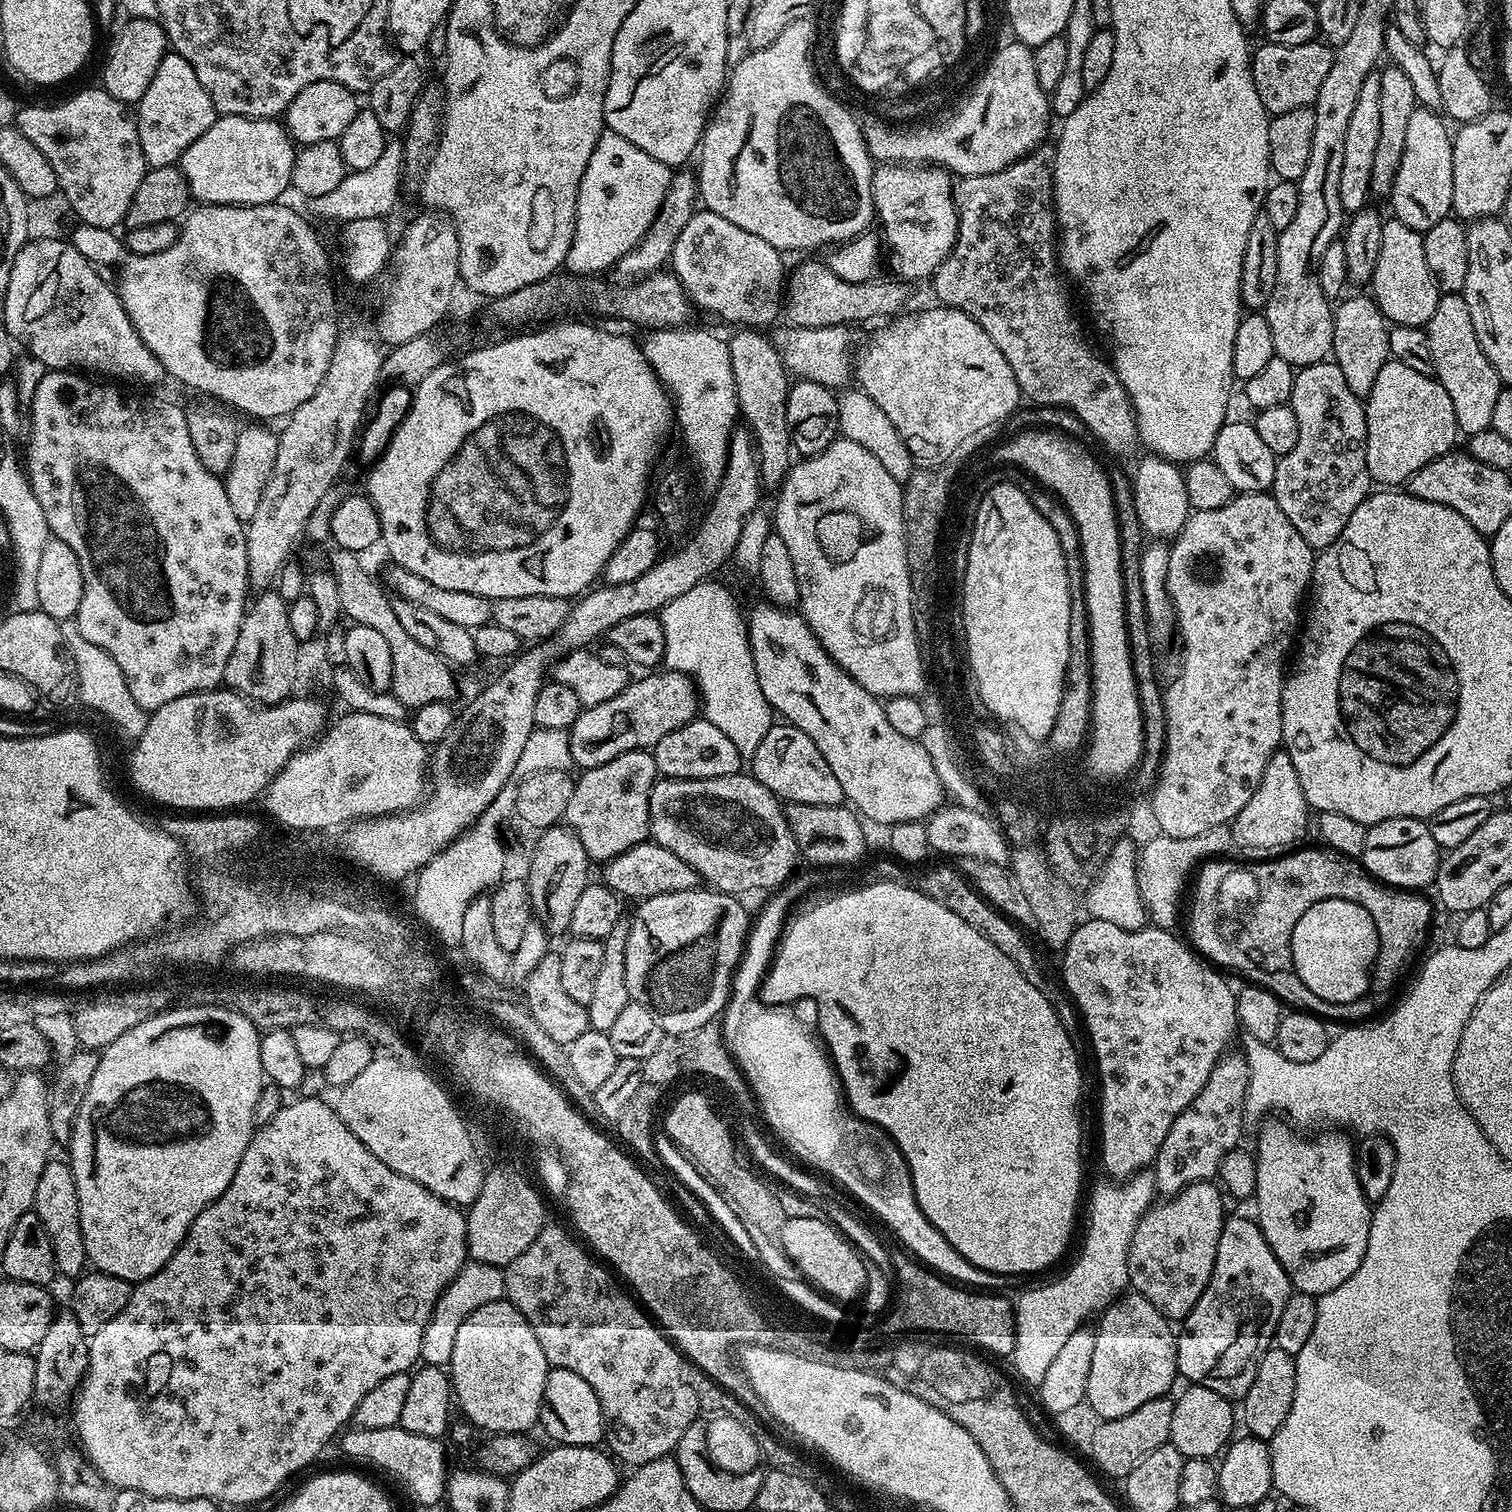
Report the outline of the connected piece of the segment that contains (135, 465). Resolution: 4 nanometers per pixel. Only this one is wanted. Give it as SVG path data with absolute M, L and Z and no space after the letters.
M48 370L38 382L30 401L32 425L29 423L26 428L26 471L34 490L34 498L38 498L42 505L42 514L46 514L49 533L55 539L66 542L66 546L78 554L78 566L82 566L84 585L82 602L74 619L82 638L86 638L86 642L94 642L94 646L106 650L106 654L118 662L118 670L122 670L134 702L138 702L138 706L151 714L166 706L166 702L174 702L174 698L182 698L191 692L210 692L213 688L221 687L226 662L234 651L234 642L238 642L238 630L242 626L248 592L250 593L246 524L230 507L223 479L202 466L202 461L194 450L194 442L190 442L190 430L186 430L183 407L179 408L168 400L155 400L152 396L131 396L120 388L95 384L92 380L95 379L76 370Z

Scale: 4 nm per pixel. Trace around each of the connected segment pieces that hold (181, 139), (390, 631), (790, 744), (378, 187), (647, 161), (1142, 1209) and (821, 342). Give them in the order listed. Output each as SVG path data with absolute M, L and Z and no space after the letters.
M171 50L165 54L162 62L158 62L158 71L154 73L146 94L142 94L139 104L135 105L134 115L148 168L176 164L190 142L198 142L198 138L202 138L202 134L206 134L206 130L210 130L218 118L210 94L202 82L198 82L198 74L194 74L194 66Z
M336 548L333 551L332 565L330 571L332 577L338 582L338 594L342 598L342 613L345 617L349 616L352 624L361 624L362 626L374 626L374 630L378 630L378 634L382 634L382 638L386 638L386 646L390 650L390 666L392 667L392 695L398 698L398 702L404 704L405 709L415 710L422 706L430 706L430 702L451 701L452 695L456 692L456 680L452 677L453 669L448 661L443 660L434 650L426 650L426 646L422 646L422 642L417 642L409 632L403 628L402 622L394 614L394 606L392 605L393 597L364 569L364 564L359 555L354 552L347 552L344 548Z
M787 722L773 723L772 729L762 738L758 750L750 757L751 775L756 777L766 790L780 797L788 804L821 804L822 806L840 806L845 803L844 791L834 778L834 770L826 766L826 758L818 754L818 746L802 734L794 725Z
M392 138L385 141L382 155L374 166L367 167L366 170L349 171L337 189L308 200L306 206L310 213L326 220L340 220L339 223L342 224L362 218L384 218L398 200L402 174L404 175L404 143L401 139Z
M601 132L594 146L594 154L590 154L590 162L586 162L586 174L582 174L582 182L578 186L574 238L564 259L564 268L569 273L580 276L600 274L607 264L608 267L615 265L627 252L634 250L634 246L638 246L646 230L650 230L666 198L672 174L673 169L669 165L658 162L658 158L650 158L650 154L634 146L634 142L626 142L626 138L622 138L616 132Z
M1147 1168L1128 1178L1123 1182L1108 1182L1104 1186L1096 1187L1088 1204L1088 1224L1084 1234L1083 1248L1077 1256L1074 1264L1060 1279L1034 1288L1024 1293L1015 1301L1014 1311L1016 1314L1016 1338L1015 1349L1012 1351L1010 1362L1014 1364L1019 1376L1032 1386L1038 1386L1047 1367L1054 1362L1055 1355L1062 1350L1066 1341L1074 1330L1083 1327L1087 1323L1086 1318L1094 1312L1099 1313L1108 1307L1115 1299L1119 1299L1129 1287L1128 1262L1130 1242L1133 1240L1134 1230L1141 1218L1151 1208L1155 1201L1156 1173Z
M846 324L818 326L817 328L780 328L771 333L772 344L780 352L784 367L793 377L801 380L818 382L833 390L845 387L847 380L854 376L854 344L852 348L853 329Z

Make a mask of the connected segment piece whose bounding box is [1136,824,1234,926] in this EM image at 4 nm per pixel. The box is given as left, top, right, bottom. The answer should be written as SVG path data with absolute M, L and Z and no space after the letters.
M1228 824L1211 827L1193 838L1170 838L1156 834L1144 846L1141 845L1136 862L1137 884L1153 921L1160 926L1170 924L1178 914L1178 897L1181 896L1182 889L1187 889L1191 874L1205 860L1227 855L1233 846L1232 828Z

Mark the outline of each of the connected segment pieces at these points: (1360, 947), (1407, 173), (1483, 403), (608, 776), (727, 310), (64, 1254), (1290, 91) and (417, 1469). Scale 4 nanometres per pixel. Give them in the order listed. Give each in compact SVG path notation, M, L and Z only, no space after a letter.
M1323 900L1310 906L1292 931L1292 964L1298 978L1315 996L1331 1004L1354 1002L1369 995L1368 983L1374 980L1379 949L1374 918L1362 906L1345 900Z
M1417 106L1414 114L1410 114L1410 122L1406 126L1406 150L1402 150L1402 166L1398 166L1398 174L1394 178L1391 215L1421 234L1452 212L1453 133L1450 128L1448 132L1447 126L1445 117L1439 111L1423 106Z
M1441 295L1426 331L1430 358L1434 362L1434 375L1446 394L1450 394L1450 402L1454 402L1457 429L1465 437L1470 437L1490 428L1502 381L1490 358L1486 358L1478 342L1478 334L1474 334L1474 322L1470 322L1470 306L1466 306L1463 295Z
M651 751L618 754L602 766L585 768L574 780L574 794L566 806L564 820L586 850L589 861L607 862L649 839L650 790L658 779Z
M714 214L714 226L710 226L710 282L718 280L720 306L705 306L703 311L728 322L736 322L738 326L766 328L766 325L772 323L782 312L786 281L783 260L783 255L758 235L747 233L734 222L727 221L720 214Z
M57 1158L49 1159L42 1170L42 1178L38 1178L38 1190L34 1190L33 1209L37 1218L46 1230L46 1238L50 1238L50 1250L54 1250L54 1262L57 1273L61 1277L76 1278L85 1271L88 1264L86 1246L82 1238L82 1226L78 1214L78 1190L74 1182L71 1163L64 1164Z
M1319 39L1306 42L1302 46L1282 46L1261 43L1260 49L1252 52L1252 77L1254 90L1262 98L1262 106L1269 117L1286 114L1286 110L1298 110L1315 105L1322 81L1330 74L1334 55L1333 49Z
M358 1428L345 1431L338 1445L352 1460L365 1460L376 1468L385 1468L408 1487L408 1492L421 1506L439 1504L445 1499L450 1467L444 1453L444 1440L434 1436L410 1434L410 1430L394 1428Z

